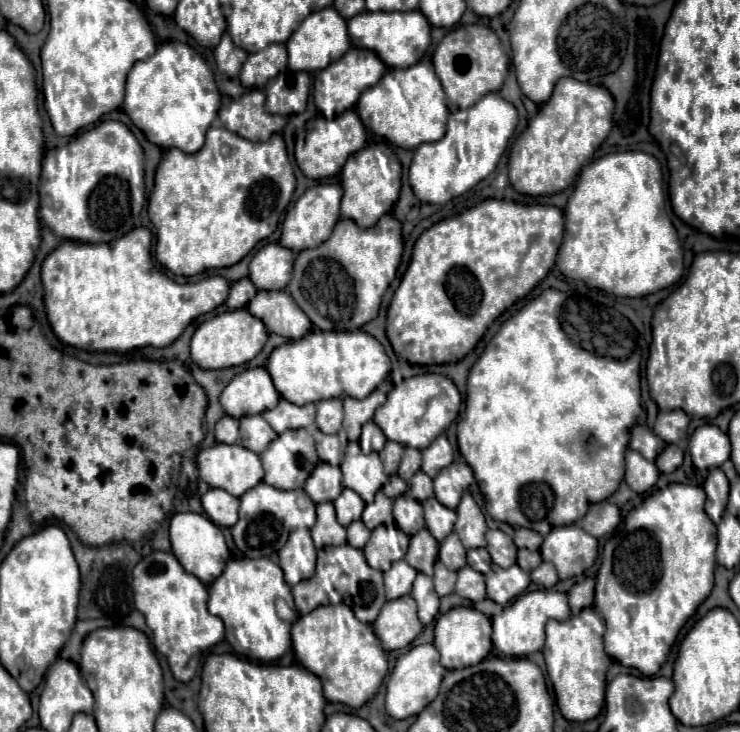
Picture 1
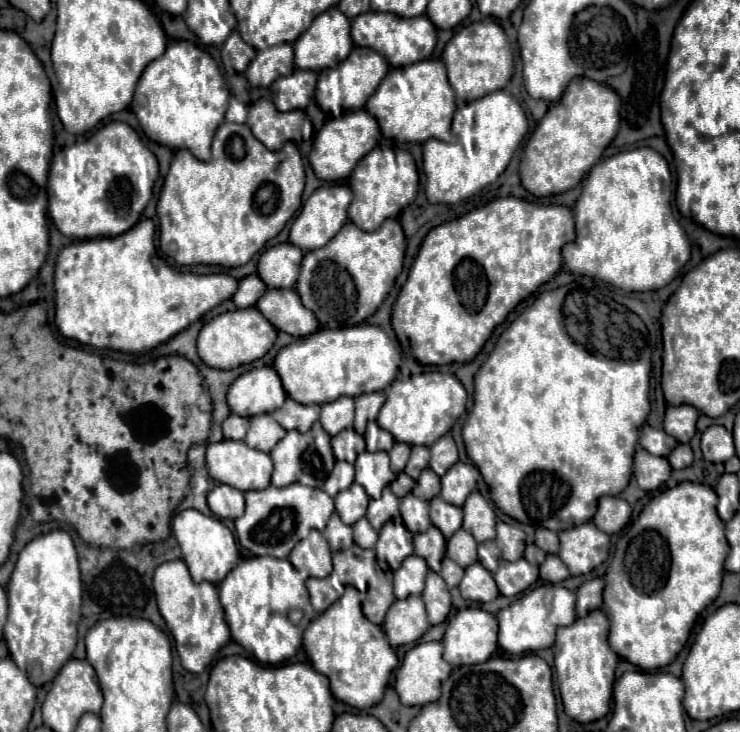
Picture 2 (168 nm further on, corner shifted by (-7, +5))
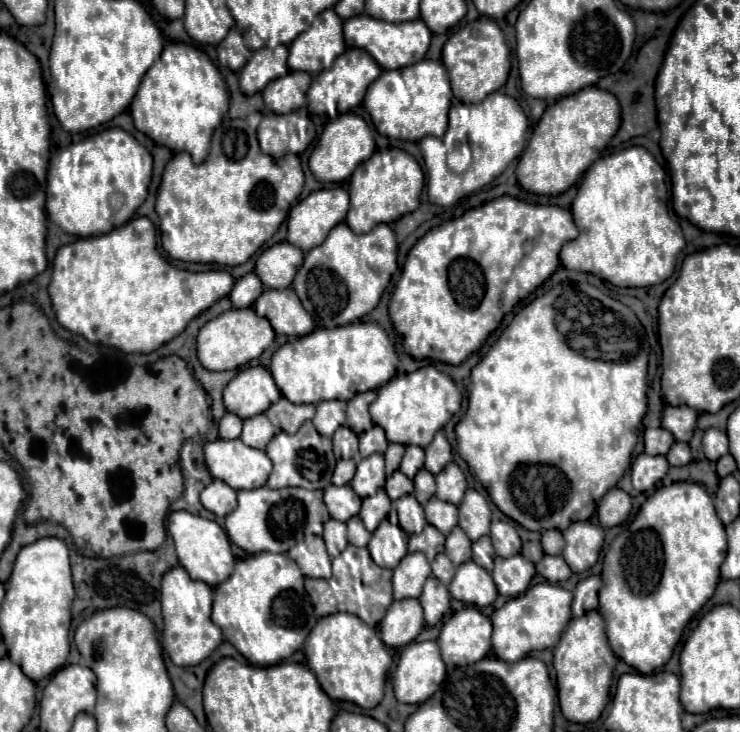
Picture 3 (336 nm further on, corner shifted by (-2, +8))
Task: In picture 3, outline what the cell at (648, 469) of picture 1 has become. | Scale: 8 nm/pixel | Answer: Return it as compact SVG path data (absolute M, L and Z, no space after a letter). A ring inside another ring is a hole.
M640 454L636 456L632 464L632 484L638 492L652 490L668 472L668 460L666 456L648 456Z

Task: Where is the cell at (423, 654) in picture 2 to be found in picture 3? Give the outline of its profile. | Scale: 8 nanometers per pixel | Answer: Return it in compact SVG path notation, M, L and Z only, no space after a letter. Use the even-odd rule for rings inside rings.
M410 642L402 648L392 686L398 702L422 704L440 686L446 666L436 642Z

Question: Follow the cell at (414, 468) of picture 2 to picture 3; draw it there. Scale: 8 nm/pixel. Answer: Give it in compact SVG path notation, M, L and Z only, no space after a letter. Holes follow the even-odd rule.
M406 446L406 454L402 458L400 470L408 476L414 478L418 470L424 468L424 450L420 446Z

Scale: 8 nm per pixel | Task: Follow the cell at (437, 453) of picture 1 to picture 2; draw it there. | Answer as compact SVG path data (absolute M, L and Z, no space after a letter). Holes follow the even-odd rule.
M447 433L445 437L437 439L431 447L431 461L429 467L441 477L453 463L457 463L457 445L453 437Z

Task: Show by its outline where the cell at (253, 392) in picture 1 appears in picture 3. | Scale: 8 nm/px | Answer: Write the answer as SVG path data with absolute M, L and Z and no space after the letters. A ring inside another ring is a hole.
M244 368L224 390L224 406L242 420L268 410L282 398L272 374L262 368Z

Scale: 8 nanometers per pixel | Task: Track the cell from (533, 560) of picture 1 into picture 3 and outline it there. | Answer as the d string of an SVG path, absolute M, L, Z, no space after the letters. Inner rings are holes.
M524 542L524 546L522 546L522 556L528 558L530 562L534 562L534 564L540 562L540 558L544 556L540 542Z

